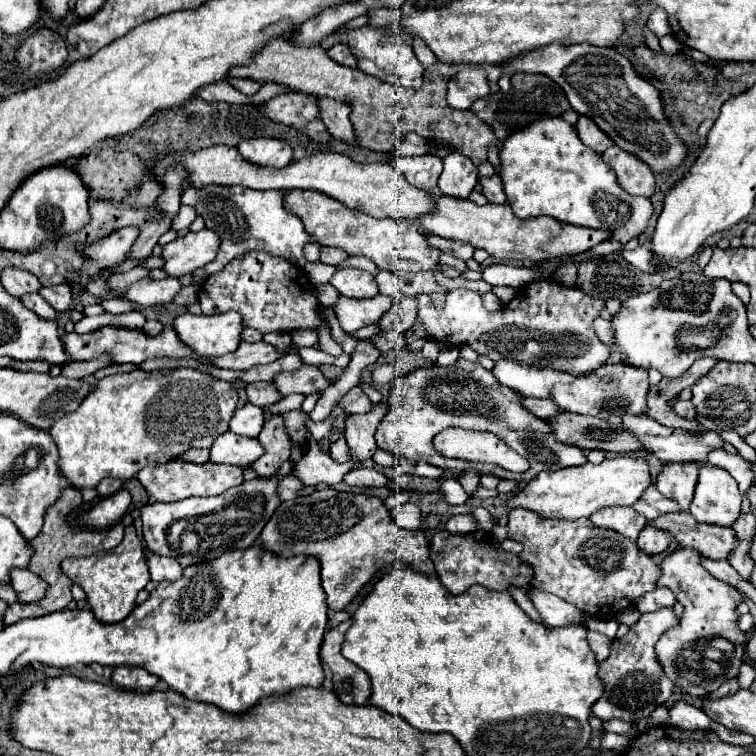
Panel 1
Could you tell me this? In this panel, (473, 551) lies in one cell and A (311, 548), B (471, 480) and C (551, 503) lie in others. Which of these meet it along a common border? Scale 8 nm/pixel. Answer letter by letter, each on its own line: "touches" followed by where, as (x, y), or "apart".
A: touches (430, 558)
B: apart
C: apart

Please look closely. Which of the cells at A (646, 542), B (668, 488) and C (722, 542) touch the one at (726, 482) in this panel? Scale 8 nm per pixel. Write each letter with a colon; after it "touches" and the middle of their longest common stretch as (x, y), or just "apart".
A: apart
B: touches (695, 487)
C: touches (707, 523)

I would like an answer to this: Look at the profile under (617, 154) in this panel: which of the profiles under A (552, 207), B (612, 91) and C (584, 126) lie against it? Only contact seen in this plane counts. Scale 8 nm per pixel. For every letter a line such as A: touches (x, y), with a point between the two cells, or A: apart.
A: touches (617, 179)
B: touches (635, 156)
C: touches (607, 148)

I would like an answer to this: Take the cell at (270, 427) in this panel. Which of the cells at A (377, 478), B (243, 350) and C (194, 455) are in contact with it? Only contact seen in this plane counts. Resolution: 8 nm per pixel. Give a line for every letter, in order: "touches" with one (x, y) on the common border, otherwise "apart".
A: apart
B: apart
C: apart

